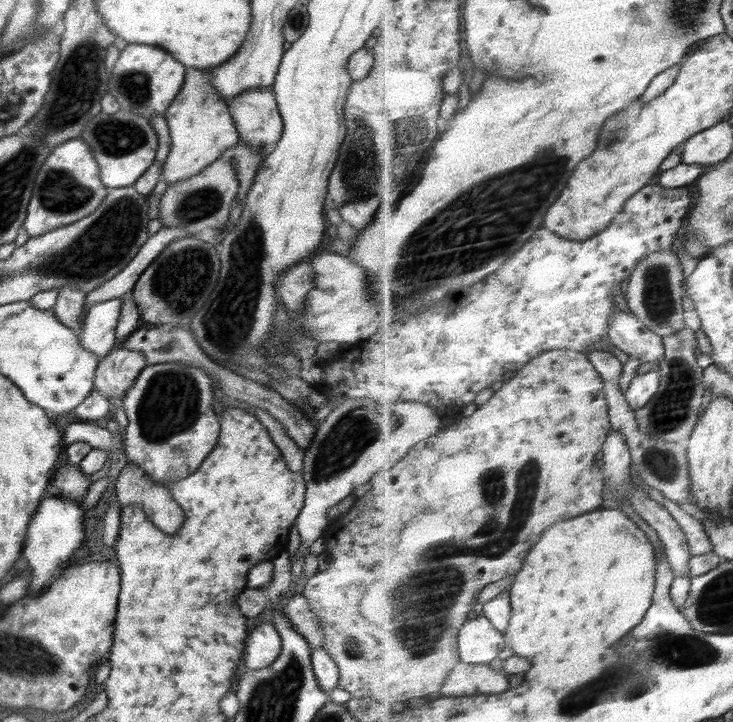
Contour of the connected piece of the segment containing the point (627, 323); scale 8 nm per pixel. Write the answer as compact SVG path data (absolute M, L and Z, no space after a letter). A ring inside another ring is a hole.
M632 310L615 315L609 336L617 348L644 364L658 362L667 351L665 337L650 330Z

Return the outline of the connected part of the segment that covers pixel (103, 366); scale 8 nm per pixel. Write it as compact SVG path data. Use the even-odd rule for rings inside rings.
M116 347L99 359L93 387L110 400L124 398L146 365L142 352Z

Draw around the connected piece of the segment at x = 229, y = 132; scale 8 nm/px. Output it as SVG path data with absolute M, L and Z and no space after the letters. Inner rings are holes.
M186 67L185 79L178 95L162 114L167 120L172 142L161 173L167 185L197 176L222 152L239 142L240 136L228 112L228 104L210 84L210 69Z

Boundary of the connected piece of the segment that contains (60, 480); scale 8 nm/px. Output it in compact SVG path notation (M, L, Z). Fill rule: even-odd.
M66 462L66 465L54 469L49 490L54 488L57 490L56 496L76 501L76 498L82 498L84 494L88 493L88 487L91 484L89 475L84 474L79 465L74 466L70 462ZM58 490L60 490L60 494L58 494Z

